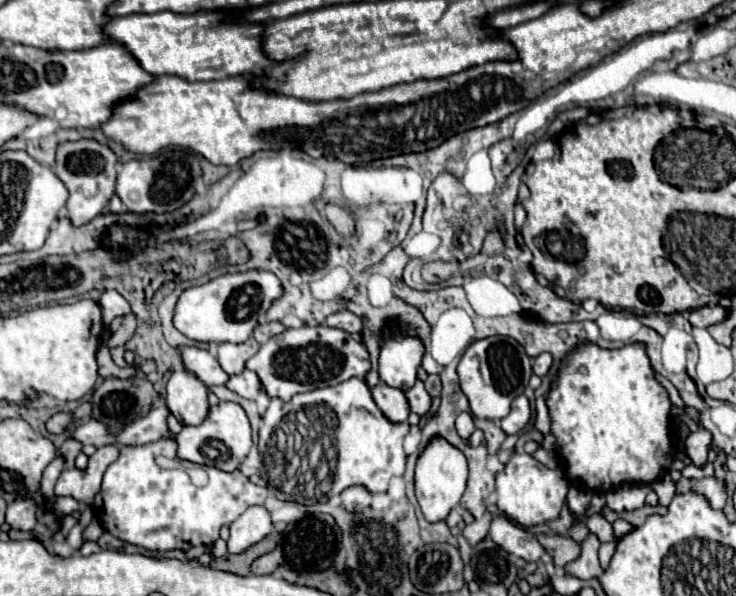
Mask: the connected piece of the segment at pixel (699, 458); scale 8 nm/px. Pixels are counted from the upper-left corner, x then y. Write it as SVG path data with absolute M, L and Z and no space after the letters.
M705 428L691 432L685 440L685 454L691 458L695 466L703 466L707 462L709 448L711 448L711 432Z

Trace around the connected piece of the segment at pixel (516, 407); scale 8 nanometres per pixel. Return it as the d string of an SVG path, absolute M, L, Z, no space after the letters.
M525 394L517 396L513 400L513 406L511 406L511 412L507 418L501 420L501 428L507 432L507 434L517 434L519 430L525 428L525 424L531 420L531 406L529 406L529 400Z

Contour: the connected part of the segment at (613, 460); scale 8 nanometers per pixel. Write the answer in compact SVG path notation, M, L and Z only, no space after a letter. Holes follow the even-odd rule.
M581 346L581 350L573 350L573 354L569 354L569 362L565 362L567 366L559 370L557 380L549 392L549 414L551 414L551 432L557 438L557 446L559 446L559 456L565 462L565 472L569 478L583 482L585 486L589 486L591 490L599 488L599 490L609 490L615 486L621 486L625 482L653 482L661 476L661 472L665 472L665 468L671 464L671 440L669 440L669 416L671 416L671 400L665 392L665 388L653 378L653 368L651 362L645 354L645 346L623 346L617 350L603 350L599 346ZM579 366L587 366L587 372L581 374Z

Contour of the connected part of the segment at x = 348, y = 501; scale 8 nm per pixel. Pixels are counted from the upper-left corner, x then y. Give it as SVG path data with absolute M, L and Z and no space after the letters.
M349 486L341 492L341 500L343 500L343 506L349 510L349 512L357 512L365 506L371 504L371 492L365 488L365 486Z

